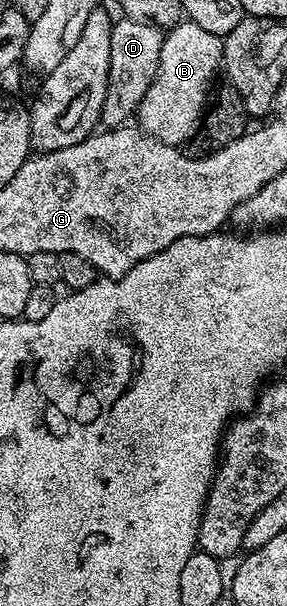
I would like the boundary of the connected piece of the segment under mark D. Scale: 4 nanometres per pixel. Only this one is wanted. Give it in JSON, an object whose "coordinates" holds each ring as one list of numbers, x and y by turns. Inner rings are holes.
{"coordinates":[[120,17,113,22,110,33,108,92,100,114,101,124,107,125,109,128,118,127,135,116,142,97,146,97,146,89,150,89,150,85,158,73,164,37,165,32,151,21,144,22]]}

